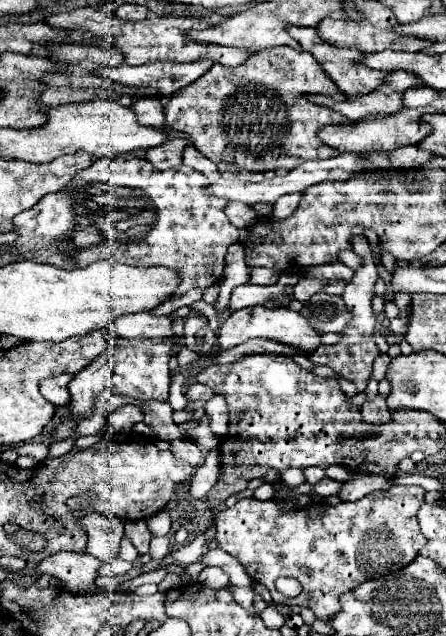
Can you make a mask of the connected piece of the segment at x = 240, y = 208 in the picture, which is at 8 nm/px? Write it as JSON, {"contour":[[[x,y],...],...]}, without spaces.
{"contour":[[[229,203],[225,207],[225,215],[237,229],[247,229],[257,219],[257,213],[245,203]]]}

